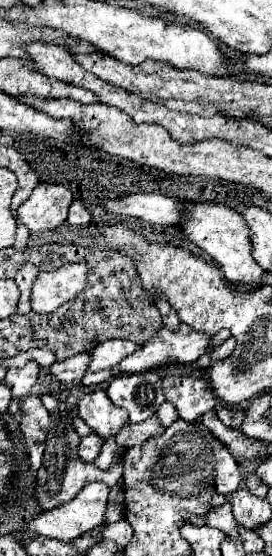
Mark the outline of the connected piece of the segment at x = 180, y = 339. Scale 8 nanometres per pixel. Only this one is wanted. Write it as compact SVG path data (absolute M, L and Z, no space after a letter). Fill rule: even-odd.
M180 325L178 331L162 329L150 341L146 341L134 355L122 359L124 373L140 373L152 367L168 365L170 361L192 363L202 357L212 341L212 335L192 331L188 325Z

